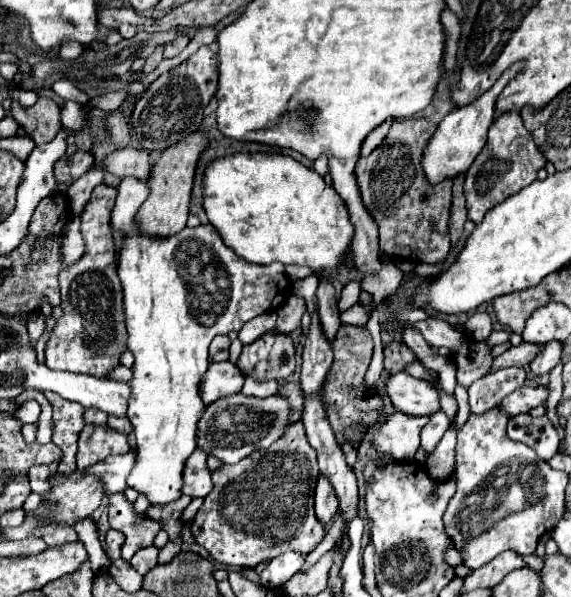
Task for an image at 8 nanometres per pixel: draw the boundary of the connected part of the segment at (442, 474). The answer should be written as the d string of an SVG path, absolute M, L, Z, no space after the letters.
M452 420L436 450L426 460L426 470L434 480L446 480L454 472L454 448L456 448L456 422Z

